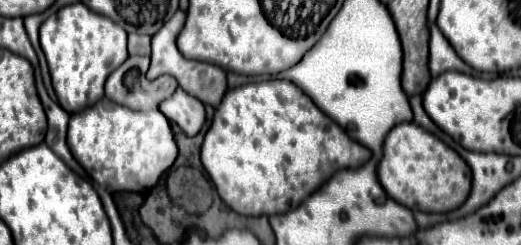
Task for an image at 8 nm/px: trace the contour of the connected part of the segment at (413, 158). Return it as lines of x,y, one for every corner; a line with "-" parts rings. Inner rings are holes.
404,122
390,130
384,140
384,156
378,166
378,178
388,196
410,210
450,212
464,204
472,188
472,172
466,162
434,134
416,122

